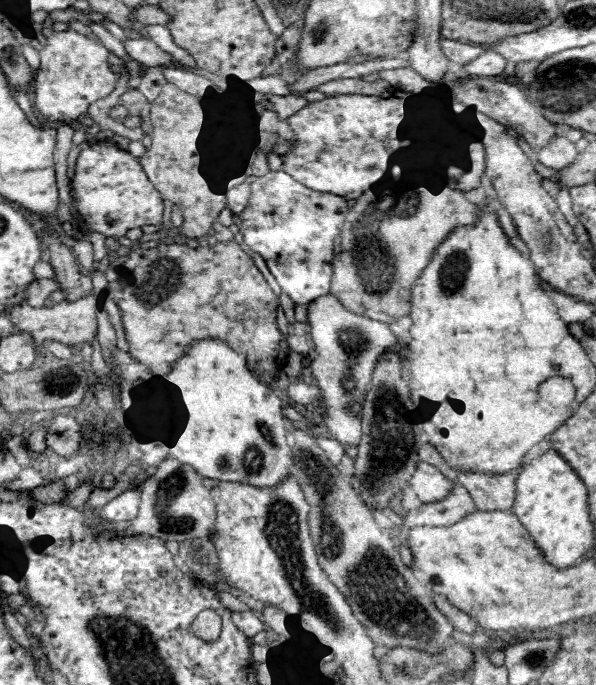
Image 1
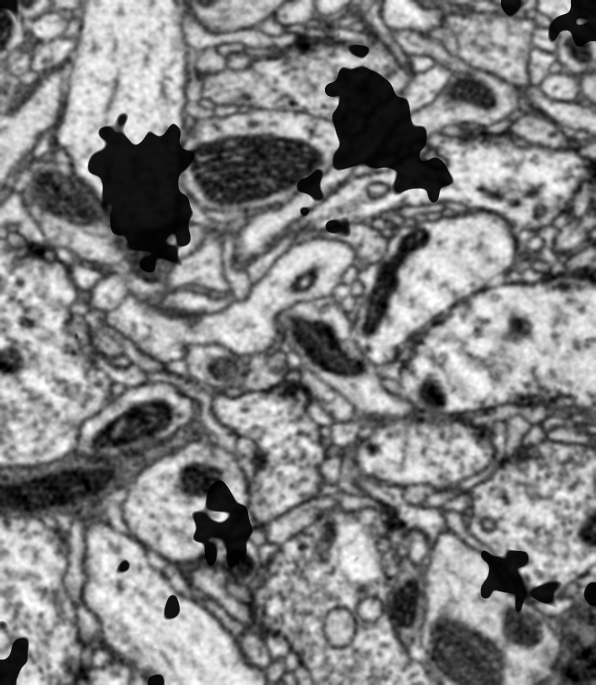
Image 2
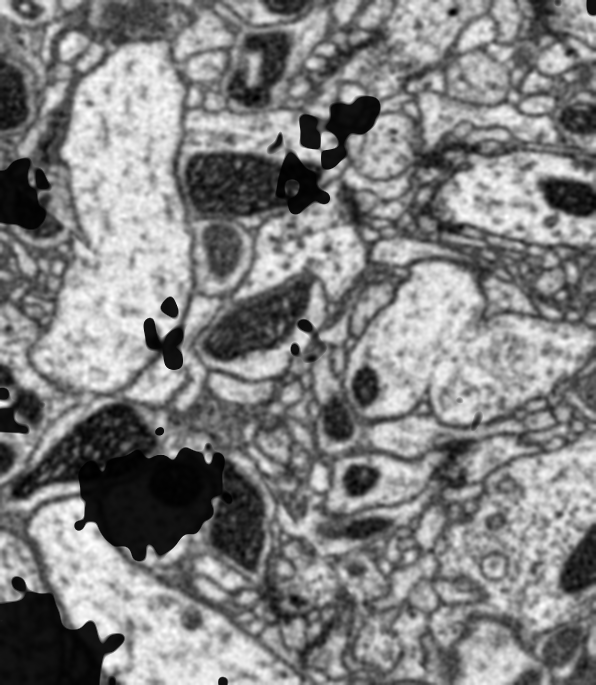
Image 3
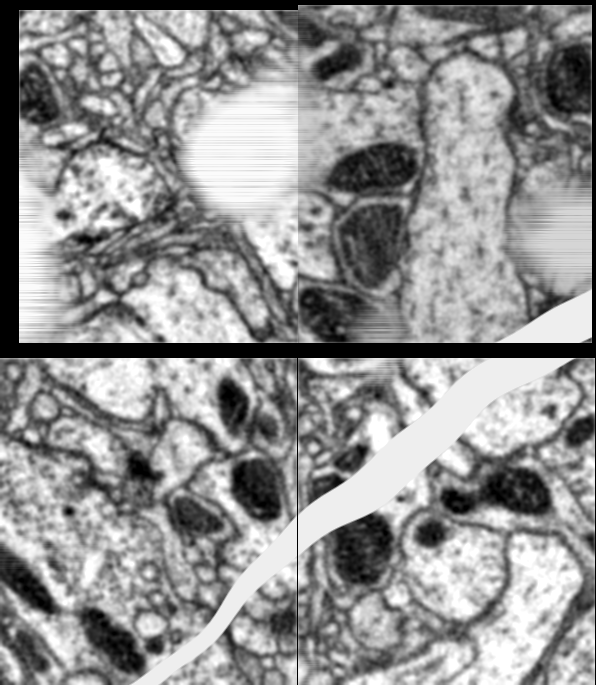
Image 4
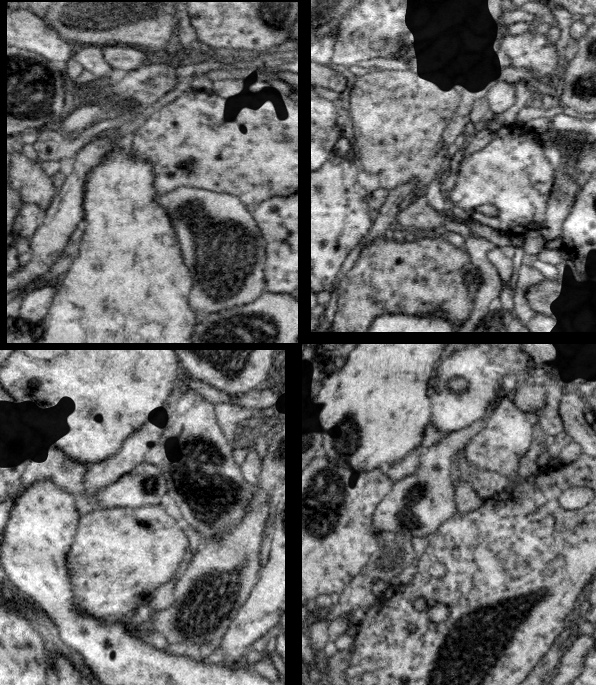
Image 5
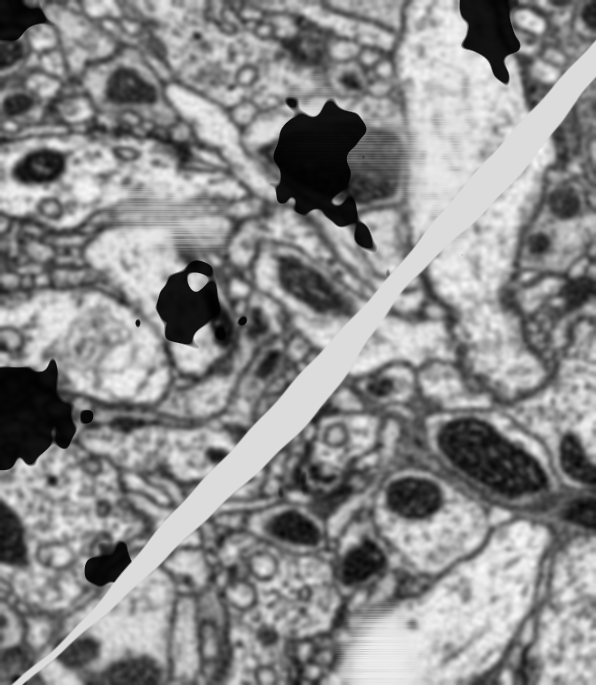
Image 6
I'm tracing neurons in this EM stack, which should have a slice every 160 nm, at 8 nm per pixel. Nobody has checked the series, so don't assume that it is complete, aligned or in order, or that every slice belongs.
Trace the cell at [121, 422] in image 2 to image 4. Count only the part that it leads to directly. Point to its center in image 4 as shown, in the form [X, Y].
[523, 494]

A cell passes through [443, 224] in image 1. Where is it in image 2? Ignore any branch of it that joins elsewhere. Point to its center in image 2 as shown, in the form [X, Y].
[204, 268]

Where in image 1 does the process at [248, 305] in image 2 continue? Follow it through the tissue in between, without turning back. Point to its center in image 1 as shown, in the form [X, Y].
[348, 346]

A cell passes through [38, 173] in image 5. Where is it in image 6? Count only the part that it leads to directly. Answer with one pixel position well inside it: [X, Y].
[567, 221]

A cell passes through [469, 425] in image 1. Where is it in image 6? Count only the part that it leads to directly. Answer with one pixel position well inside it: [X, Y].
[465, 108]

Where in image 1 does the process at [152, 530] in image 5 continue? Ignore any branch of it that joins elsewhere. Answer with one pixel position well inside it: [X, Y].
[486, 564]

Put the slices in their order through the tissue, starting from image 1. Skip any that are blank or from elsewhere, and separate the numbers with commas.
1, 5, 4, 3, 6, 2

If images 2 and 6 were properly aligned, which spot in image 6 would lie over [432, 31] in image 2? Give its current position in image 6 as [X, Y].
[161, 29]

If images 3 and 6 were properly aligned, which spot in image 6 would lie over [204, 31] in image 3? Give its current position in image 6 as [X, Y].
[384, 6]

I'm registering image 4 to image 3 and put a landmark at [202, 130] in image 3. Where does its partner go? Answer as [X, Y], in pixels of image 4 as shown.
[389, 115]

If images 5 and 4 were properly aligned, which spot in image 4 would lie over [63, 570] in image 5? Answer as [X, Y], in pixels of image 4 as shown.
[532, 596]

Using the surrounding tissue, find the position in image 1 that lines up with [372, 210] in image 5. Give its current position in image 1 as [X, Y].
[236, 221]

